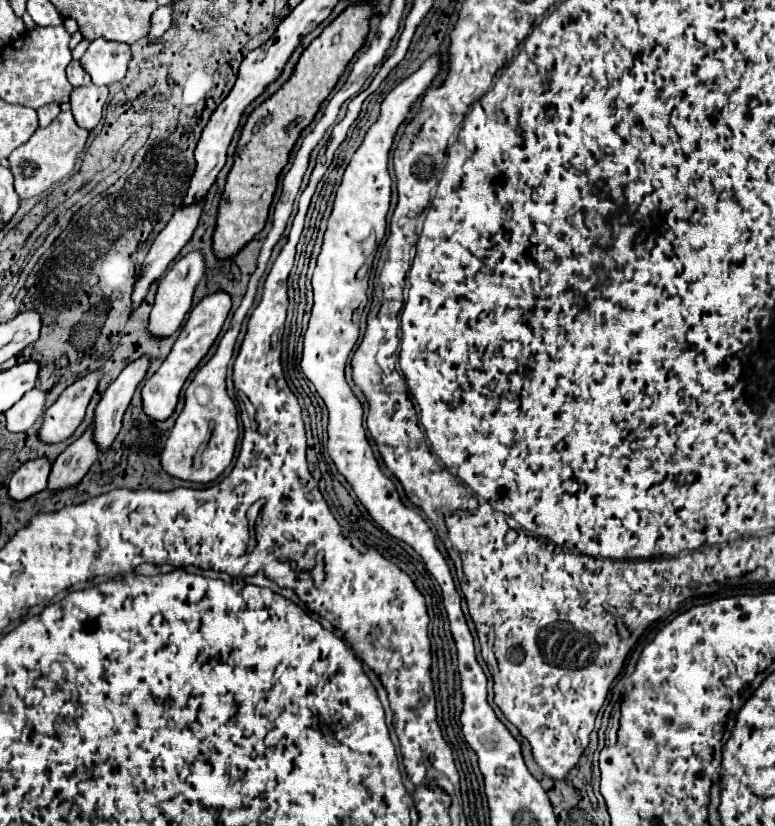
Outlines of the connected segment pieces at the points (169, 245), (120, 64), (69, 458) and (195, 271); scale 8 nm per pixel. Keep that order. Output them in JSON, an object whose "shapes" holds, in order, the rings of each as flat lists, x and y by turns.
{"shapes":[[[206,200,188,204,188,206,178,206,178,210,174,212,174,216,166,224,166,228,156,236,156,240,154,240,154,244,152,244,152,248,150,248,146,260,144,260,142,272,136,280,134,298,132,298,134,308,140,306,140,302,144,300,144,296,148,292,148,286,166,272,168,264,188,244,188,240,192,238,196,226,198,226,204,204,206,204]],[[96,38,86,50,86,54,80,58,80,62,92,76,92,82,96,86,110,86,126,76,130,58,132,52,126,42]],[[94,424,86,428,86,432,72,442,52,464,52,476,48,480,48,488,64,488,68,484,78,484,88,468,100,456,100,448,94,442]],[[194,250,190,254,186,254,184,258,180,258,160,280,158,284,158,292,156,292,156,300,154,300,154,306,152,306,152,314,150,314,150,332,154,336,172,336,178,326,182,324,186,312,190,310,192,306,192,294,198,286,198,282,202,280,206,272,206,260,204,260,204,254,200,250]]]}

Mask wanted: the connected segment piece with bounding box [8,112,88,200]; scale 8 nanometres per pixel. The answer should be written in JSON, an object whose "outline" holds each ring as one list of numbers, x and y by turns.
{"outline":[[60,112,50,126,38,128,24,146,16,148,8,156,10,170,14,174,14,190,18,192,18,196,24,200,38,196,48,188,52,188,62,178,66,178,72,172,78,154,84,150,86,138,88,138,88,130,76,124,72,112]]}

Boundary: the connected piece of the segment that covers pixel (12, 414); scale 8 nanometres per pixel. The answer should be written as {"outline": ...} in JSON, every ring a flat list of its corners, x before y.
{"outline":[[34,388,6,412,6,428,12,432,24,432,32,428,32,424,40,416,44,416,44,412,46,412,46,392]]}

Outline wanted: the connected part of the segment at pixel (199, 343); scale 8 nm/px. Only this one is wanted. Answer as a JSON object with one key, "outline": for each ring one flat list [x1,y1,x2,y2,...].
{"outline":[[222,290,204,296,198,302,198,306,192,308,166,362,156,370,156,374,150,380,146,380,146,384,142,388,142,406,148,416,152,416,154,420,166,420,174,412,174,406,178,402,178,396,180,396,180,390,182,390,186,378,200,364,200,360,208,354,210,346,216,342,230,308,232,308,232,298,228,292,222,292]]}

